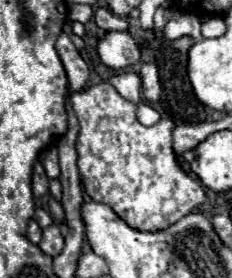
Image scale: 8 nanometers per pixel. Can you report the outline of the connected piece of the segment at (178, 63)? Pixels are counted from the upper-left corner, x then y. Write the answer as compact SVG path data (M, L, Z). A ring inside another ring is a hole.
M182 36L178 40L162 40L156 46L156 66L160 72L160 84L162 84L162 100L154 106L162 118L170 118L176 124L198 124L206 120L206 110L198 102L198 98L192 92L188 74L186 74L186 64L188 64L188 50L194 44L192 36Z

